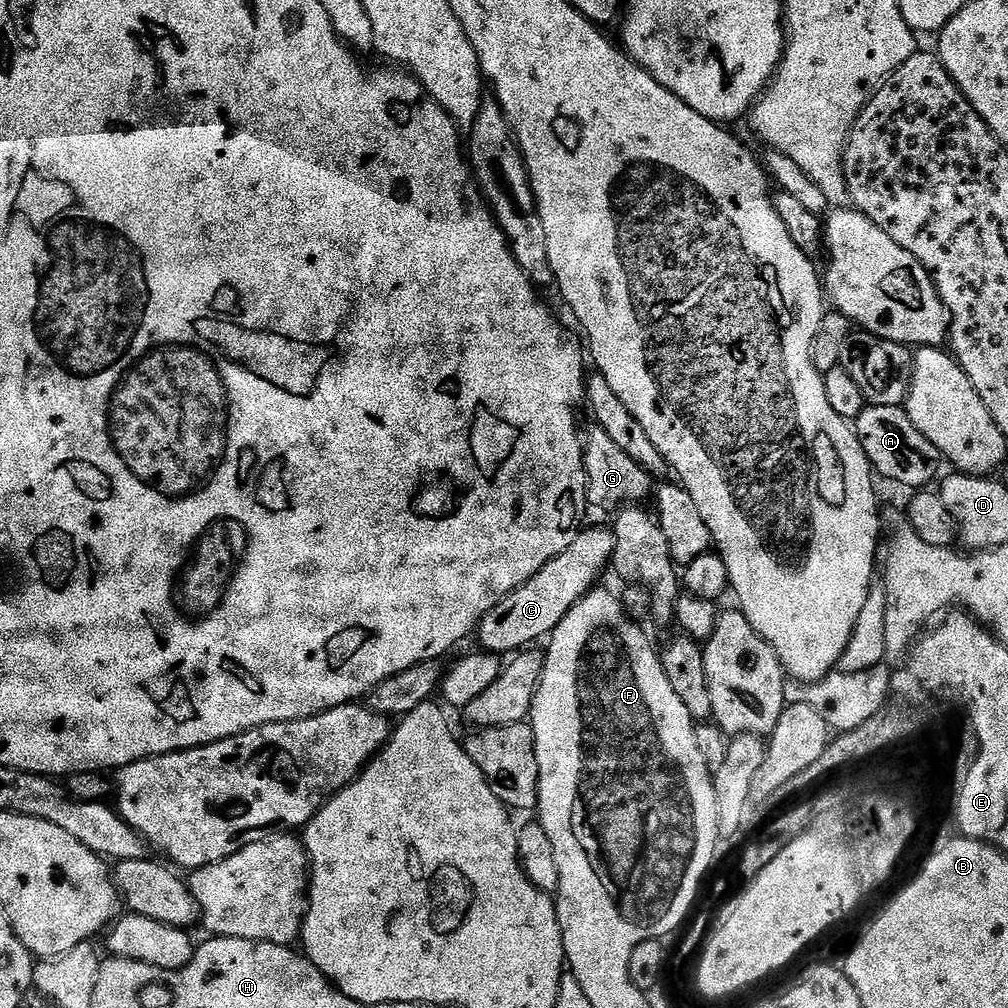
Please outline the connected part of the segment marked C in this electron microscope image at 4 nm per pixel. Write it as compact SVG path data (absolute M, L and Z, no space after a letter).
M607 527L588 528L577 531L575 538L534 578L503 596L495 606L481 618L478 625L479 647L493 654L516 654L527 649L535 640L551 637L553 630L566 618L578 601L587 592L597 587L600 575L611 565L614 554L614 538Z

